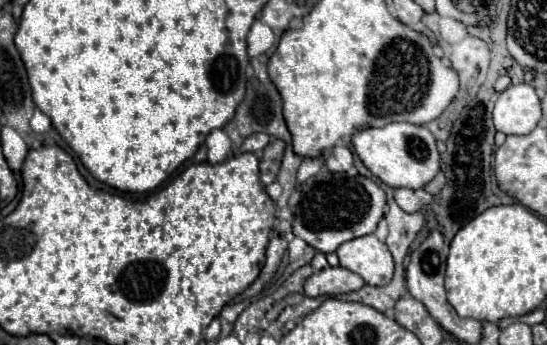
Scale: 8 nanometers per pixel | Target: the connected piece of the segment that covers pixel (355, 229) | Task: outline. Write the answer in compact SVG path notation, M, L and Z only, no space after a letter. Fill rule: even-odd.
M322 171L302 185L302 199L298 219L294 219L294 235L304 239L316 251L328 255L342 243L374 233L378 221L384 217L386 193L368 177Z

